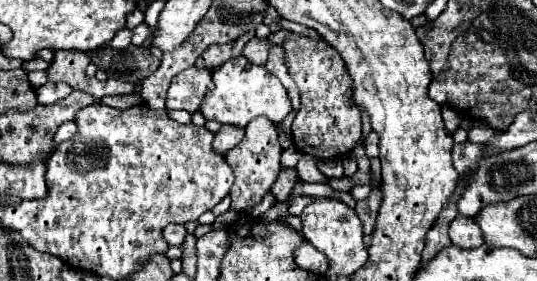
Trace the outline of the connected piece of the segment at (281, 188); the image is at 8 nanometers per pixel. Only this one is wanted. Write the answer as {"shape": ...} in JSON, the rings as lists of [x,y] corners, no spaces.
{"shape":[[[282,168],[270,192],[276,196],[276,200],[288,200],[296,180],[301,179],[298,175],[292,175],[292,169]]]}

